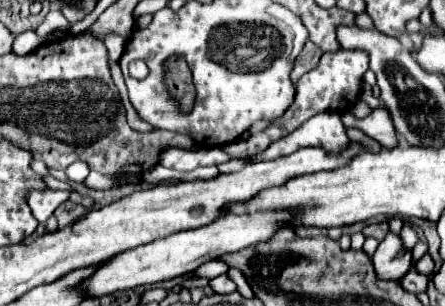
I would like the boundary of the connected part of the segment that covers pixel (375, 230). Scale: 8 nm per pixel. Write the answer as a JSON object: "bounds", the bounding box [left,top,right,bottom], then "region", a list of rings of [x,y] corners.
{"bounds":[363,223,389,241],"region":[[[375,223],[375,225],[367,225],[363,229],[365,237],[375,237],[377,241],[383,241],[383,237],[389,233],[389,225],[387,223]]]}

